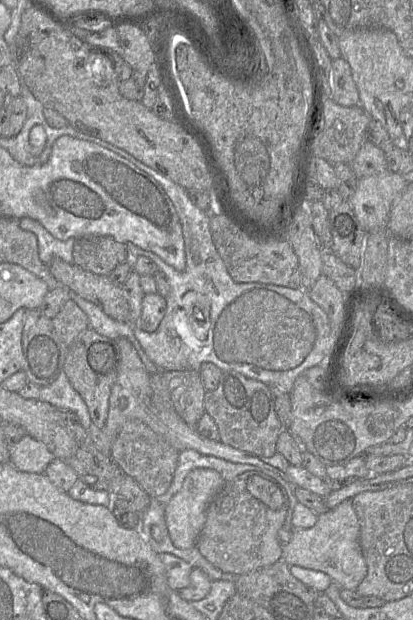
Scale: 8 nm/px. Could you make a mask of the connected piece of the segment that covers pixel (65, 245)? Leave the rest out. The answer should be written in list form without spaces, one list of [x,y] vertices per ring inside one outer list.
[[[31,218],[19,220],[22,230],[33,233],[38,241],[38,253],[40,260],[49,265],[54,259],[60,259],[73,264],[73,248],[76,238],[61,241],[54,238],[42,224]]]

